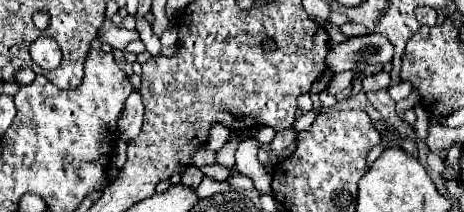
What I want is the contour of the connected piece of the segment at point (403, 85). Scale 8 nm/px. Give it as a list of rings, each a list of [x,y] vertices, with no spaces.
[[[399,82],[397,86],[391,86],[391,88],[389,88],[389,94],[391,94],[391,98],[393,98],[395,102],[399,102],[399,100],[407,98],[411,90],[413,90],[413,88],[411,88],[409,82]]]

